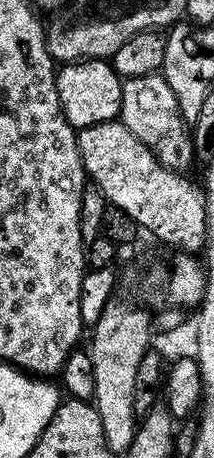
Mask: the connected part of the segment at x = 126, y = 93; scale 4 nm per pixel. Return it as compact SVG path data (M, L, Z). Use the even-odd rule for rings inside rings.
M159 73L141 74L141 78L126 78L121 86L121 110L118 119L123 121L145 146L172 171L182 173L183 168L193 164L195 160L195 145L188 121L184 120L177 106L177 94L169 90L169 82Z

